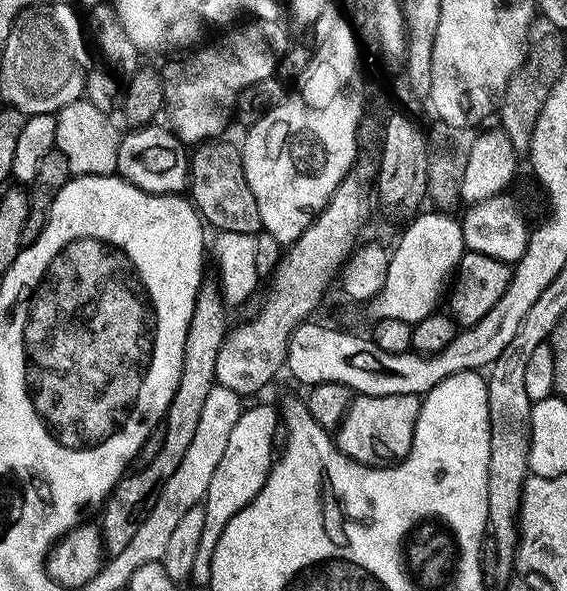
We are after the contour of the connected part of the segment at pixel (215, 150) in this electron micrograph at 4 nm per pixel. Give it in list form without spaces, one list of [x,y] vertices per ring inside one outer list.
[[[215,139],[205,142],[189,154],[188,197],[198,210],[203,222],[210,225],[218,233],[244,232],[257,235],[263,232],[260,219],[260,207],[256,207],[256,195],[252,195],[252,187],[248,187],[248,179],[244,175],[244,163],[239,146],[229,145],[226,139]]]

